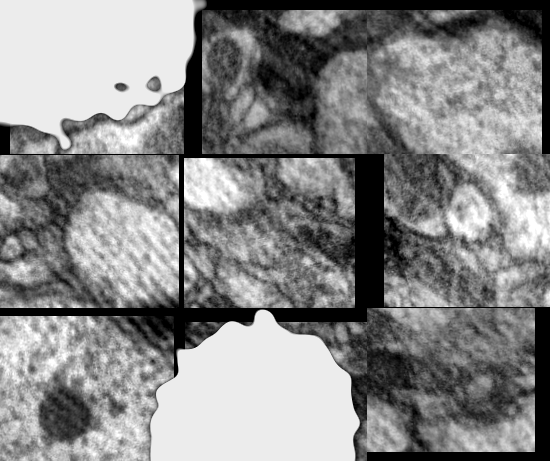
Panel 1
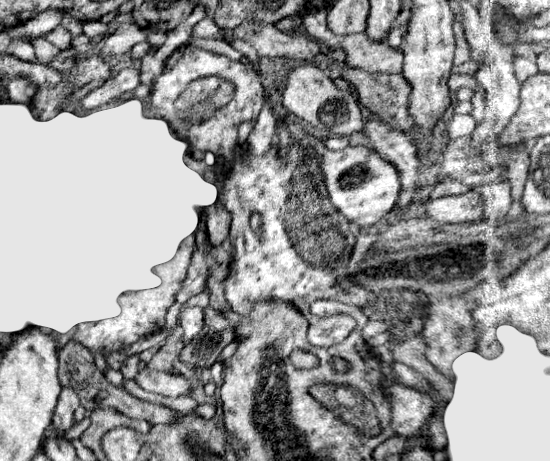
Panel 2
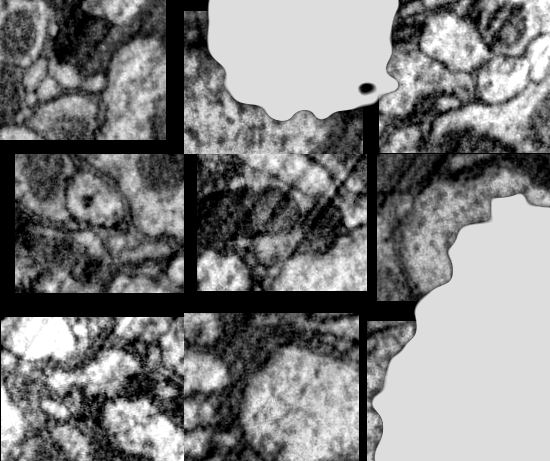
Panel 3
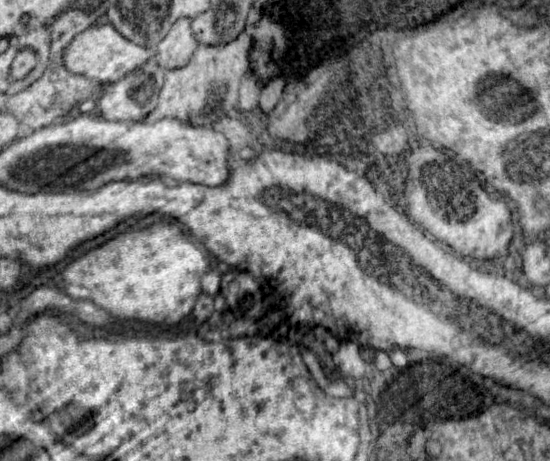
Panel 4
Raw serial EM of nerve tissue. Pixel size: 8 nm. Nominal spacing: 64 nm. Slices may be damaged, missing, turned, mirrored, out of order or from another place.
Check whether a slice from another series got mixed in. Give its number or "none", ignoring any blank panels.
2

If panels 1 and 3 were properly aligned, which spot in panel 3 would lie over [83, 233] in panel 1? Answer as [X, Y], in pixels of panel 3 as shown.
[260, 394]

